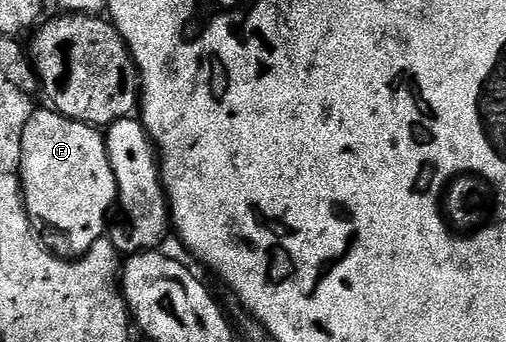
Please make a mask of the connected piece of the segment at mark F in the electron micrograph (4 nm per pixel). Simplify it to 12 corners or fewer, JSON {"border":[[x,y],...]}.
{"border":[[34,110],[26,212],[81,258],[107,235],[118,187],[95,125]]}

